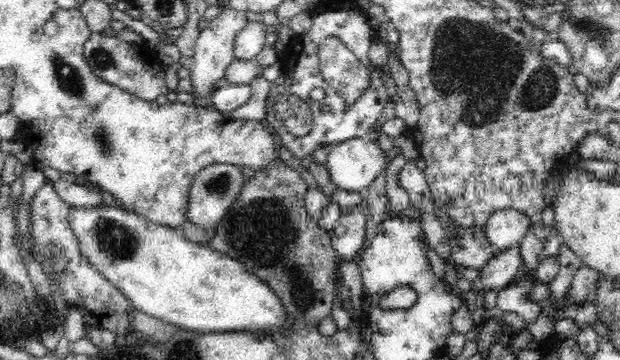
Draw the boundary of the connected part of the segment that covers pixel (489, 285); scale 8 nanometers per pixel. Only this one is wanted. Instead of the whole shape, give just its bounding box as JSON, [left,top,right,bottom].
[475,245,521,292]

